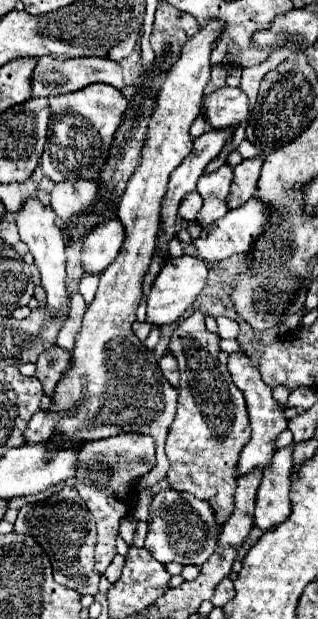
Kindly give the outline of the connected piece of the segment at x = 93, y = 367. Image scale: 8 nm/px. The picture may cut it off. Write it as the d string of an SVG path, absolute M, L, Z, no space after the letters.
M208 20L208 24L200 26L196 36L188 40L182 48L178 62L168 72L162 90L156 100L156 112L152 114L146 144L142 150L140 168L132 174L128 188L118 204L118 220L124 224L124 244L116 260L104 270L100 276L100 284L92 304L86 308L82 318L82 330L76 336L72 350L72 368L62 376L56 392L52 394L52 404L48 412L68 412L76 410L74 416L64 416L56 422L56 430L48 442L48 456L52 460L58 448L68 448L72 444L110 438L126 432L150 434L156 440L156 466L142 476L136 488L134 502L134 518L146 522L148 510L154 492L150 490L156 482L160 482L168 472L168 458L164 454L164 442L168 436L168 428L176 414L178 390L164 380L156 356L144 348L144 344L134 336L132 322L136 320L136 308L142 298L142 278L148 272L156 232L160 224L160 204L164 200L164 192L168 190L168 178L174 168L182 164L182 160L192 150L192 138L188 134L192 122L200 114L204 88L210 80L210 54L224 32L222 20Z

